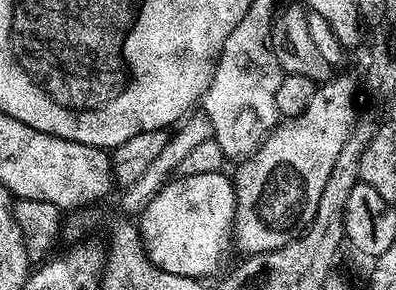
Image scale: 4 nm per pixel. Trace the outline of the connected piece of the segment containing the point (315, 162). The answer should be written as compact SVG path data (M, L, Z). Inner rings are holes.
M337 77L315 86L312 101L308 101L306 108L299 115L279 122L255 147L254 151L239 162L238 172L233 172L232 175L234 185L232 243L235 248L238 246L240 250L246 251L242 253L247 256L262 255L266 251L275 251L281 248L279 243L272 239L272 235L266 235L264 227L256 221L256 217L250 211L254 193L258 191L260 181L266 177L272 163L274 165L278 161L312 163L312 165L306 165L306 167L324 167L324 171L332 173L332 169L336 165L336 157L340 153L340 149L344 147L344 141L348 141L350 130L354 127L356 118L356 112L354 112L354 87L356 91L355 81L353 83L350 79L337 79ZM270 151L274 151L274 161L272 161L272 157L268 157ZM258 163L262 167L256 167Z

